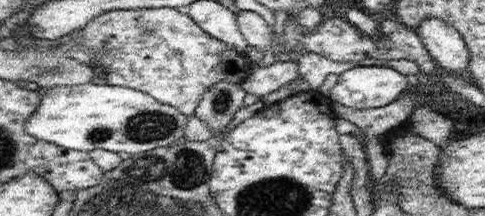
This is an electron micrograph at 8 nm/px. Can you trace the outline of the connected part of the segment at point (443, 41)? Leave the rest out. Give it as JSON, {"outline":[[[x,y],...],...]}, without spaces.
{"outline":[[[428,17],[419,24],[418,37],[438,67],[457,76],[467,70],[469,50],[454,26],[441,18]]]}

